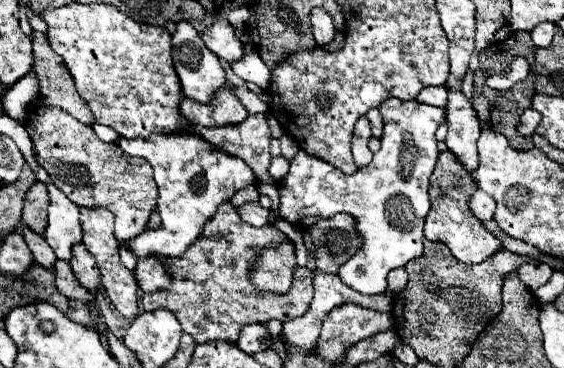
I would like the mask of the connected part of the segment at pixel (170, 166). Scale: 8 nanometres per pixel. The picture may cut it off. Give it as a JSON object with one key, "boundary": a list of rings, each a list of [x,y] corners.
{"boundary":[[[151,134],[149,140],[119,138],[117,144],[129,156],[145,158],[153,166],[155,182],[159,186],[157,212],[161,212],[161,228],[157,228],[155,232],[145,230],[143,234],[125,242],[125,246],[131,250],[131,254],[135,254],[137,258],[145,258],[145,256],[151,256],[151,254],[161,254],[161,256],[167,256],[167,258],[179,258],[179,254],[183,254],[199,238],[199,234],[203,234],[203,226],[211,220],[211,214],[215,214],[215,210],[223,202],[229,202],[235,196],[237,190],[257,182],[253,170],[241,158],[233,158],[233,156],[221,152],[221,150],[209,146],[207,142],[203,142],[203,138],[193,136],[193,134],[167,134],[167,136],[165,134]]]}

